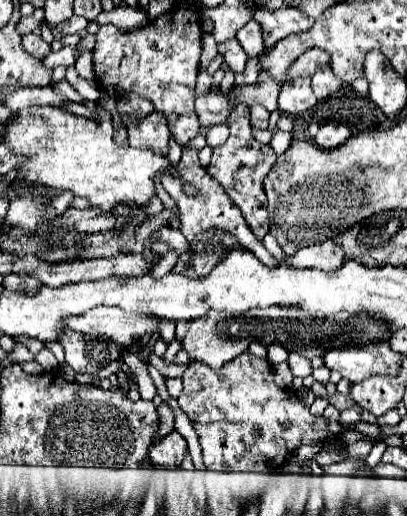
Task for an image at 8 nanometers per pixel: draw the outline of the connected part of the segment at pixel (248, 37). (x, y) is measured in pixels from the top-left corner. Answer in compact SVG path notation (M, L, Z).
M250 20L246 26L242 26L236 34L236 40L240 42L240 46L244 48L244 52L250 56L250 58L256 58L264 52L264 42L262 42L262 32L260 32L260 26L258 22Z

